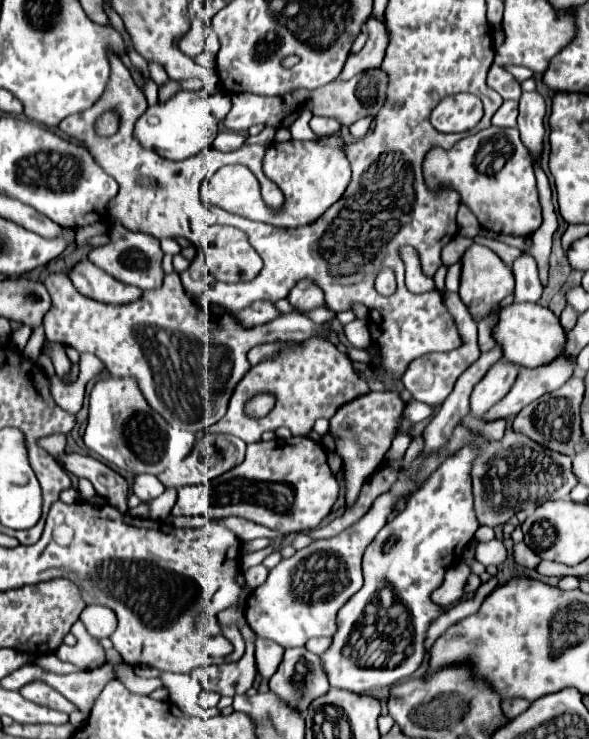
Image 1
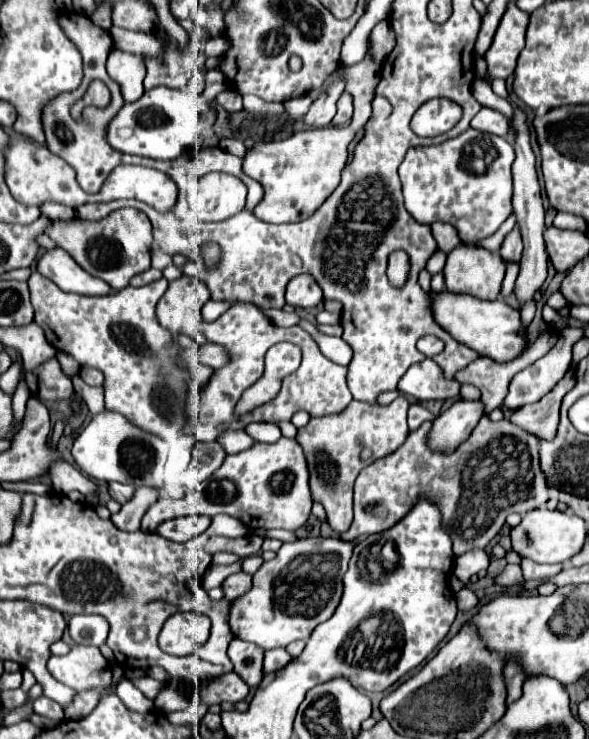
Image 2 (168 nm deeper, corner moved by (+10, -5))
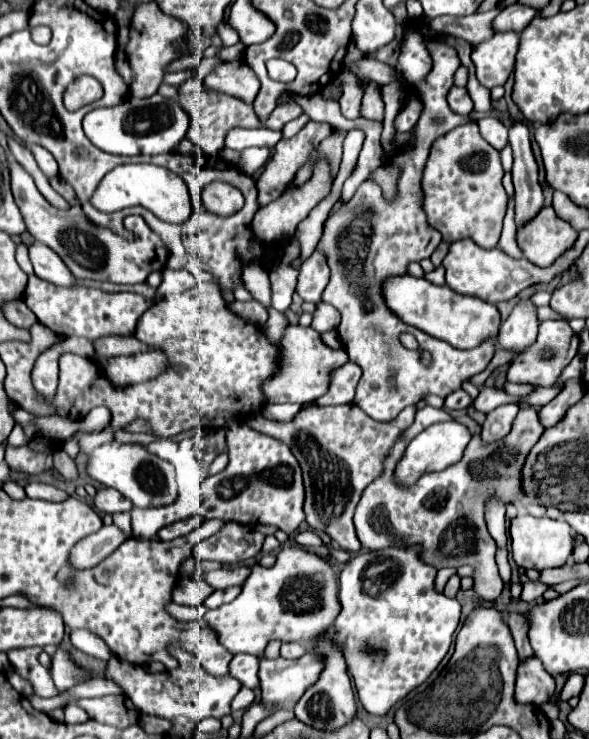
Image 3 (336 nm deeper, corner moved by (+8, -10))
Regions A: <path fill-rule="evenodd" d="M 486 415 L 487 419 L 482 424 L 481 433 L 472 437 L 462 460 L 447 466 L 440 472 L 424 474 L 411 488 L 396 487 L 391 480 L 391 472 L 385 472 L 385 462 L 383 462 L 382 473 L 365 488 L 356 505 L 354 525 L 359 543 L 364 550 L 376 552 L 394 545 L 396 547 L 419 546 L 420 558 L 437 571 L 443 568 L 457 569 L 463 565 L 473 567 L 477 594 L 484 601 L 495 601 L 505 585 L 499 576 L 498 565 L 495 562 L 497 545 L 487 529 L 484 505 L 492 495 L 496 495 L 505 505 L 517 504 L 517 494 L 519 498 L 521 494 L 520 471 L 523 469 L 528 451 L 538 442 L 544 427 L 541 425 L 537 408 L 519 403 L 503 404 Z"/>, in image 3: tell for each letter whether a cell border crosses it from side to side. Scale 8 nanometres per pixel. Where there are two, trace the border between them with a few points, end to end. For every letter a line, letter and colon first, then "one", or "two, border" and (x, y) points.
A: two, border (521, 405), (510, 429), (503, 437), (490, 443), (485, 443), (480, 439), (480, 434)

